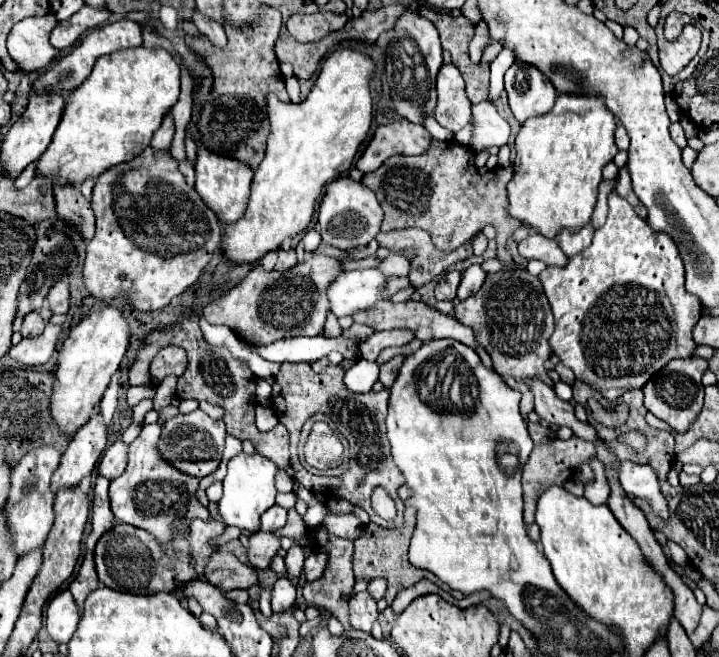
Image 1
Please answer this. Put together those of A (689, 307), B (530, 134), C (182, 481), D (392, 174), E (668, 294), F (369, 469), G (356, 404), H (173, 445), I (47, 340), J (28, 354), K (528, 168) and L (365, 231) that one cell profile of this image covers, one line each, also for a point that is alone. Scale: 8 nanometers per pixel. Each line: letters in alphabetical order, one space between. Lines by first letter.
A E
B K
C
D
F G
H
I J
L

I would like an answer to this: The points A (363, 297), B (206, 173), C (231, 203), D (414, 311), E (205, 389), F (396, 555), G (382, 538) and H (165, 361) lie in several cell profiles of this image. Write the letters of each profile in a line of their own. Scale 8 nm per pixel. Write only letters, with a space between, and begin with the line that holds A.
A
B C
D
E
F G
H

